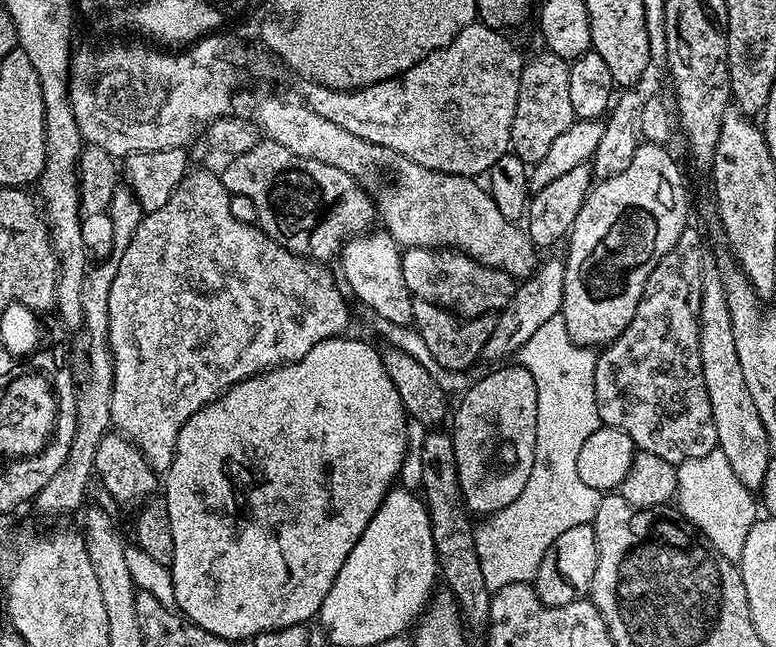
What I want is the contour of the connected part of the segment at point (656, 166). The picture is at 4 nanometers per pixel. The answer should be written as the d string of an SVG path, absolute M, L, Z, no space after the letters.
M642 142L630 166L622 174L599 181L574 218L566 236L566 286L560 315L575 344L607 346L630 326L646 278L678 242L678 234L689 227L684 172L668 150L663 144Z

